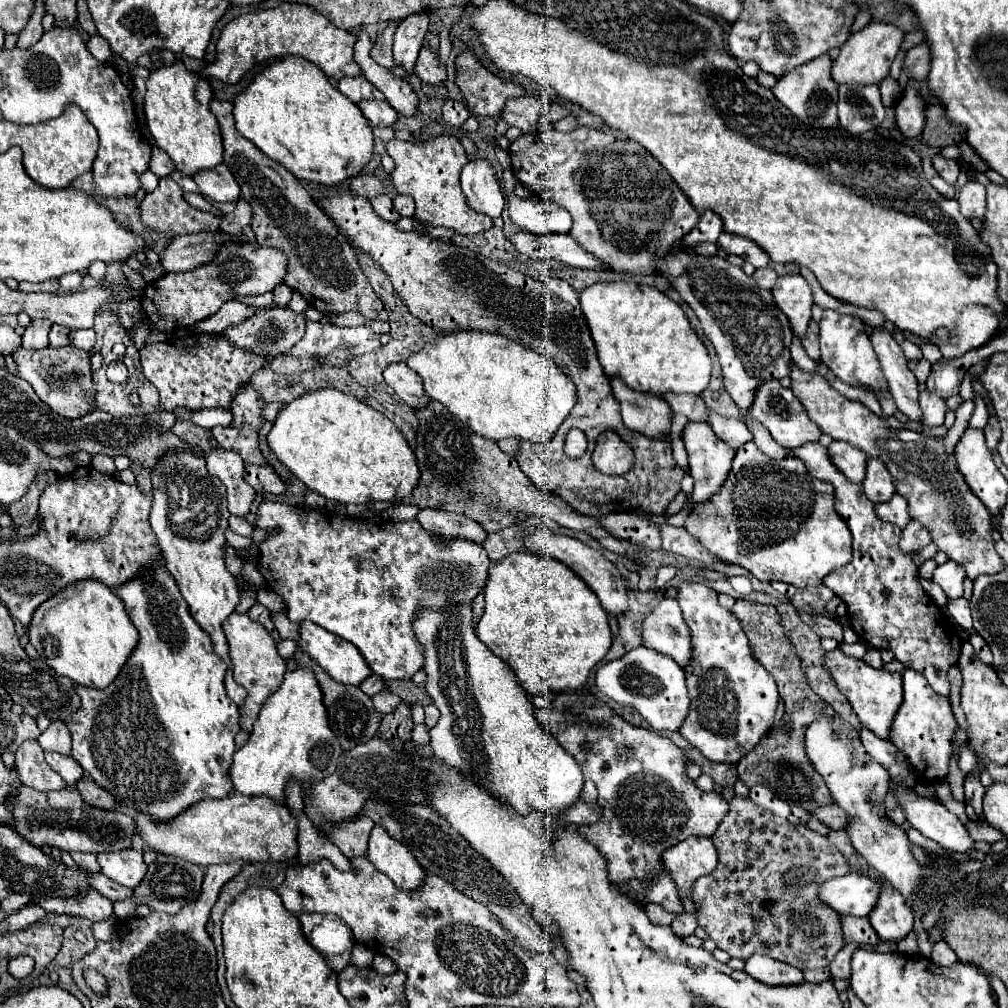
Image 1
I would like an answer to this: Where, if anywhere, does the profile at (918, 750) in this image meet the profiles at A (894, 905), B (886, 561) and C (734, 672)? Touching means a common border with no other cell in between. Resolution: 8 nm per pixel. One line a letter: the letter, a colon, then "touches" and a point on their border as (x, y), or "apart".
A: apart
B: touches (927, 681)
C: apart

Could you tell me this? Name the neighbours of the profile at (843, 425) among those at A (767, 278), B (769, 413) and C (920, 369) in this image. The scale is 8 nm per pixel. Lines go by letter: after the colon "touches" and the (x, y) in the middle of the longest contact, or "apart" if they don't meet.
A: apart
B: touches (806, 410)
C: apart

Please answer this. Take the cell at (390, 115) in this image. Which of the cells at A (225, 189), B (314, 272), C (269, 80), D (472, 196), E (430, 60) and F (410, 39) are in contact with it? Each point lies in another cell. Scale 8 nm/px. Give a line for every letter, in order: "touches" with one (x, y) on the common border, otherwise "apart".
A: apart
B: apart
C: touches (364, 116)
D: apart
E: apart
F: apart

